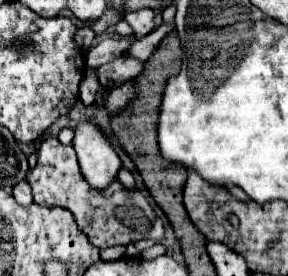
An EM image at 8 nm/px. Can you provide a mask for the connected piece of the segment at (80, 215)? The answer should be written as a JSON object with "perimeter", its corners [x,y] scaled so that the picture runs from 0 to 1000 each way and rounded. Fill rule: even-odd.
{"perimeter":[[[167,493],[132,543],[132,594],[111,609],[90,638],[97,667],[118,696],[118,732],[146,746],[208,746],[250,768],[271,826],[306,855],[306,870],[333,899],[375,899],[403,884],[451,884],[472,870],[507,862],[514,812],[535,812],[542,775],[521,754],[514,725],[472,696],[438,688],[410,652],[382,659],[368,688],[326,688],[313,667],[285,645],[264,558],[250,529],[222,529],[201,514],[201,500]]]}

